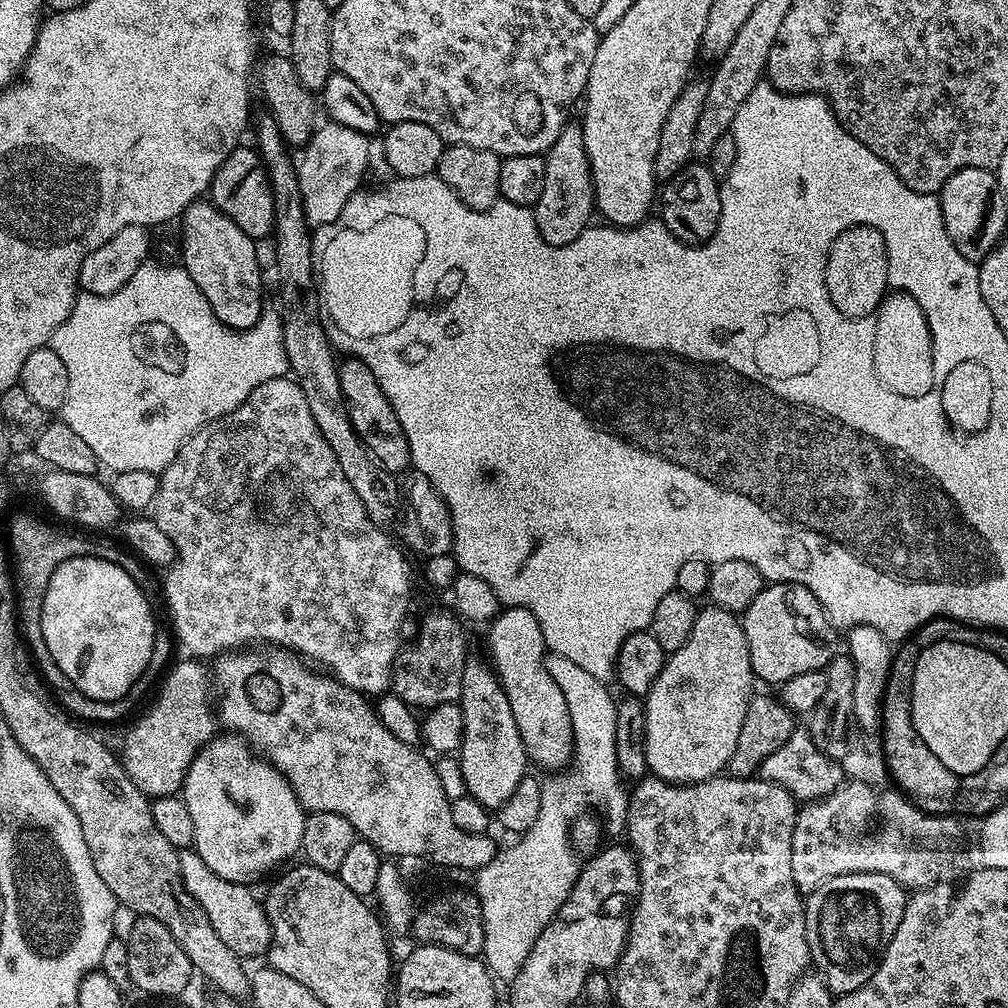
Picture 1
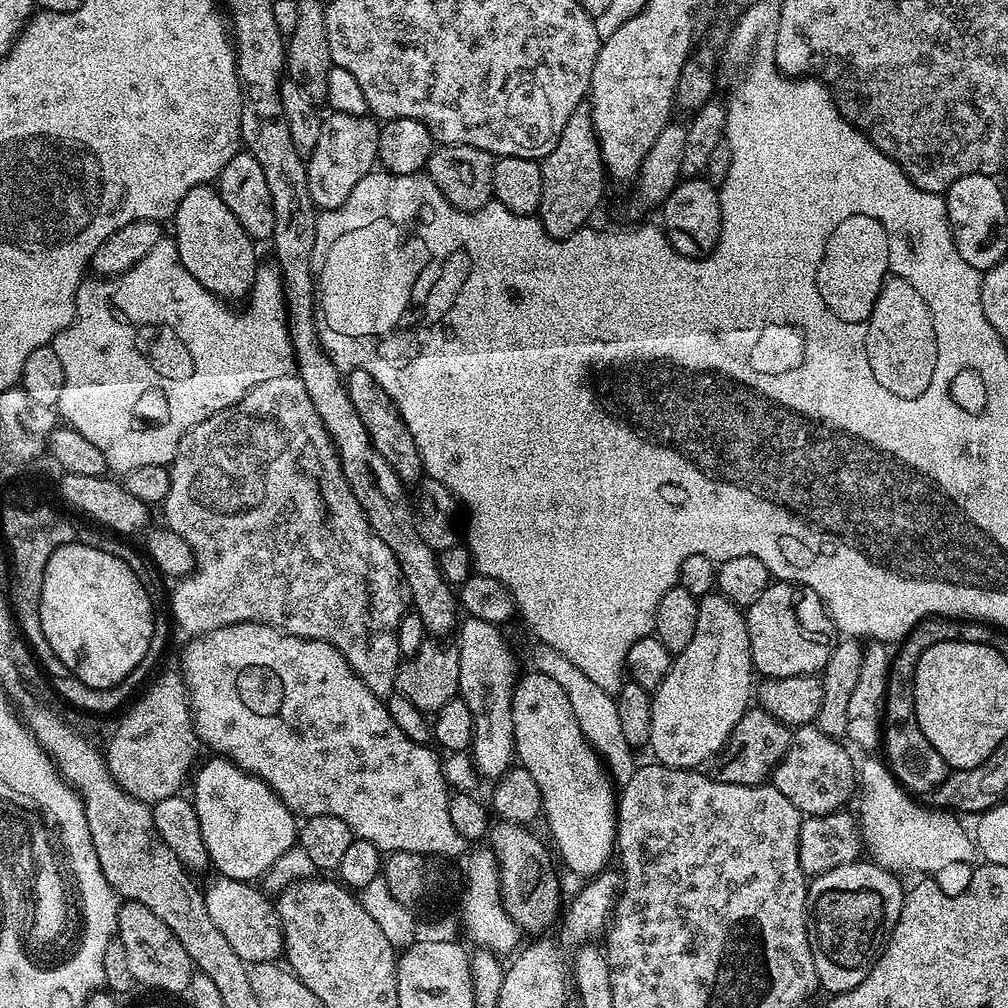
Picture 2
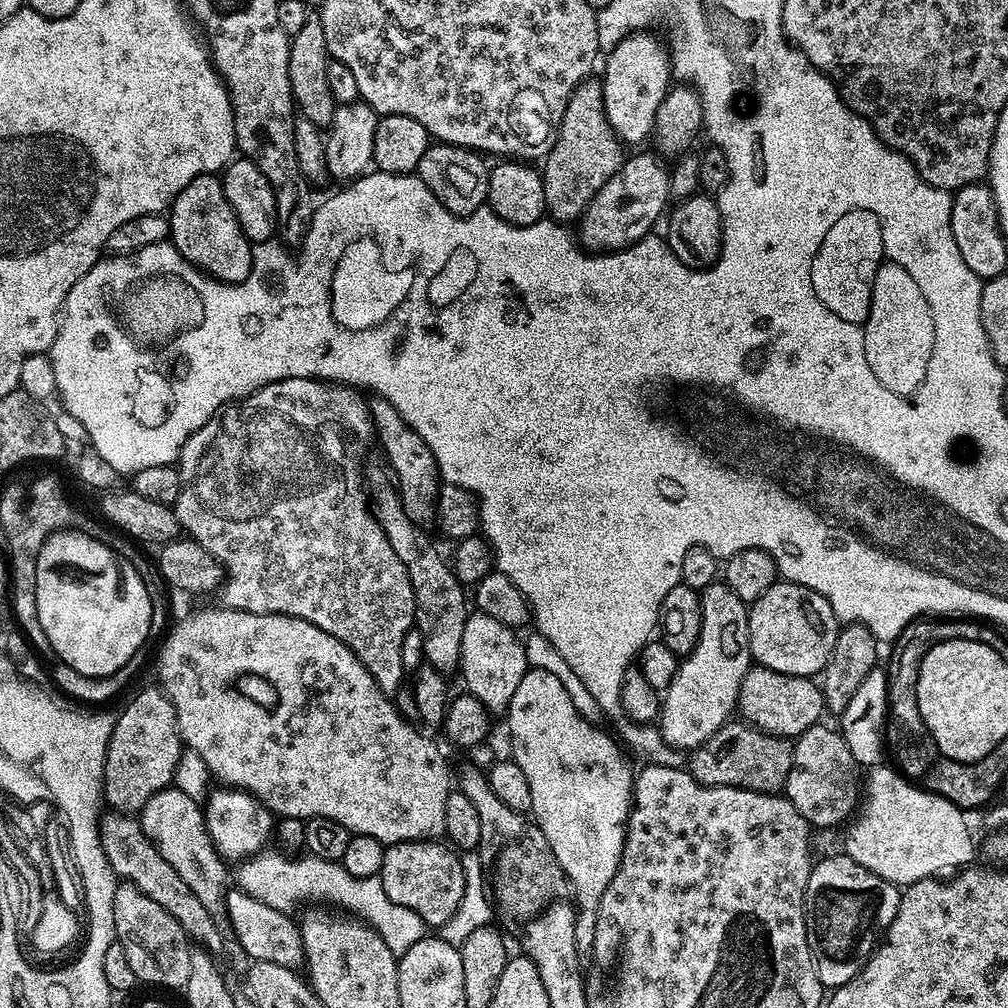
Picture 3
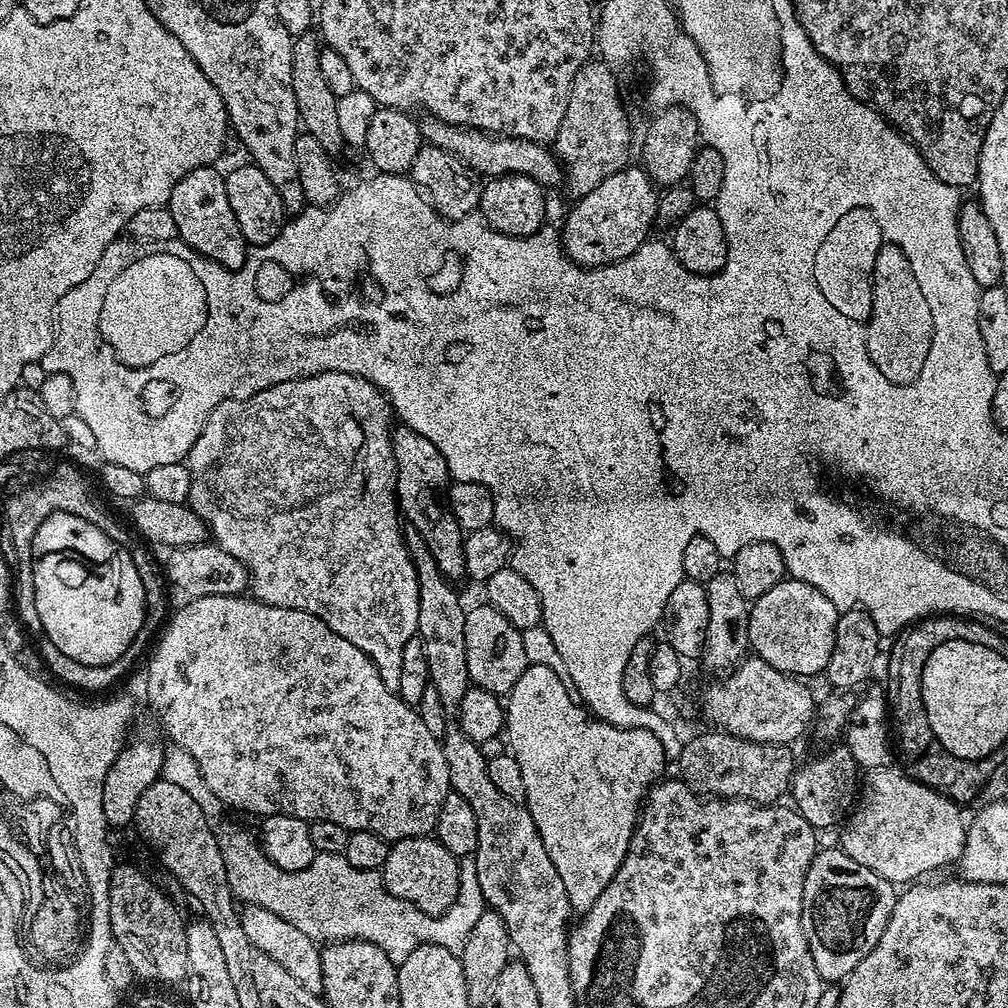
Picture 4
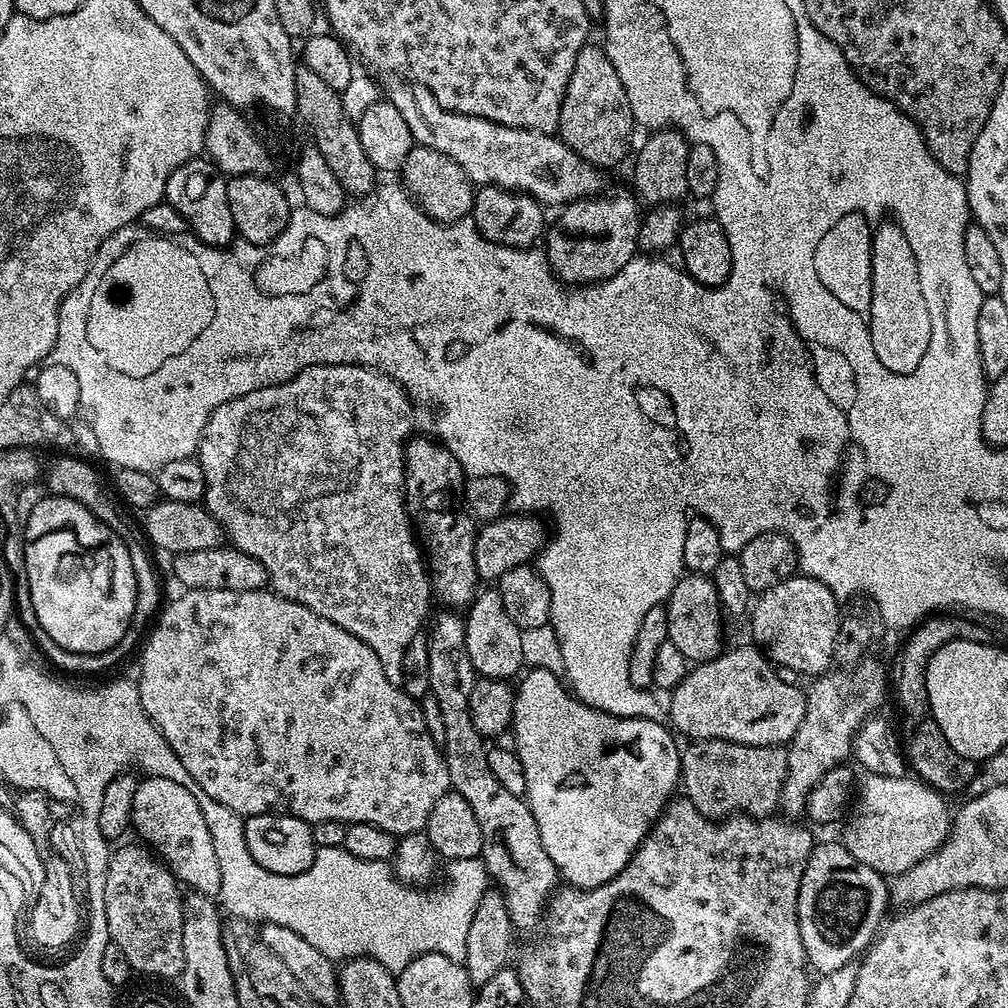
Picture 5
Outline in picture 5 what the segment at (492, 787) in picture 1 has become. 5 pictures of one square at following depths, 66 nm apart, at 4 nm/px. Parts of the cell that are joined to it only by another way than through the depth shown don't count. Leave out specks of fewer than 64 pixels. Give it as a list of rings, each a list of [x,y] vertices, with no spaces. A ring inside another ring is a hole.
[[[492,586],[477,591],[476,599],[466,609],[464,629],[466,630],[466,650],[470,650],[470,662],[477,677],[485,680],[511,681],[516,671],[525,667],[522,658],[522,631],[502,604],[497,589]]]

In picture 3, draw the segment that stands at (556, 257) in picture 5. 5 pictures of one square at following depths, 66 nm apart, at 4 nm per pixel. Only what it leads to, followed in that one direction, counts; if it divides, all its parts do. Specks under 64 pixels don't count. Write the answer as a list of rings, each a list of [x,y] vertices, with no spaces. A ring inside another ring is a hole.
[[[648,152],[641,156],[629,155],[624,165],[614,174],[614,178],[610,178],[610,182],[606,182],[606,186],[602,186],[598,194],[594,194],[590,206],[578,221],[578,240],[585,249],[594,252],[616,252],[620,248],[629,248],[655,229],[652,227],[655,226],[656,219],[665,215],[670,204],[670,172],[667,167],[660,165],[661,157],[656,156],[651,156]]]

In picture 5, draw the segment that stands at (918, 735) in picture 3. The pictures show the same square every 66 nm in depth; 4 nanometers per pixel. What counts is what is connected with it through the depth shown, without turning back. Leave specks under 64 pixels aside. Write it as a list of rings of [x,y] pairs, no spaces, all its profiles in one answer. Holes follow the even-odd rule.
[[[933,614],[920,621],[907,633],[908,641],[904,644],[904,649],[900,652],[900,661],[896,664],[896,680],[891,681],[890,688],[896,692],[896,704],[904,711],[904,716],[913,722],[920,722],[929,715],[928,695],[926,694],[926,666],[930,662],[930,658],[934,658],[934,654],[942,646],[946,646],[946,642],[954,642],[955,640],[969,640],[970,642],[978,642],[976,636],[975,619],[967,620],[964,616],[952,616],[956,614]]]

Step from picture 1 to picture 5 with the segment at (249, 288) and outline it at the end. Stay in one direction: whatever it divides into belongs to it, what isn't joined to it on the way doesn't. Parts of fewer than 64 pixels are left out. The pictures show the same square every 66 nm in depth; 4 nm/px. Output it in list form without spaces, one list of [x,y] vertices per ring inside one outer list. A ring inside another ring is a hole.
[[[197,158],[178,166],[170,178],[166,178],[164,200],[178,214],[182,214],[185,225],[190,229],[191,235],[212,248],[227,249],[233,243],[236,227],[234,218],[230,214],[230,198],[226,194],[228,180],[211,159]]]

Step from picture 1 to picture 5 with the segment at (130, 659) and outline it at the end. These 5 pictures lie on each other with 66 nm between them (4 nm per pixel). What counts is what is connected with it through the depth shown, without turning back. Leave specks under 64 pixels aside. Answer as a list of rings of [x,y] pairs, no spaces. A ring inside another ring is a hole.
[[[58,504],[49,515],[48,525],[33,531],[22,553],[28,588],[32,591],[30,603],[40,618],[40,628],[46,630],[48,636],[57,636],[61,642],[78,646],[83,652],[93,652],[94,646],[106,646],[110,638],[117,636],[118,630],[124,629],[126,614],[132,612],[132,571],[126,570],[124,548],[120,548],[118,541],[110,538],[110,533],[102,530],[92,516],[87,516],[84,508]]]

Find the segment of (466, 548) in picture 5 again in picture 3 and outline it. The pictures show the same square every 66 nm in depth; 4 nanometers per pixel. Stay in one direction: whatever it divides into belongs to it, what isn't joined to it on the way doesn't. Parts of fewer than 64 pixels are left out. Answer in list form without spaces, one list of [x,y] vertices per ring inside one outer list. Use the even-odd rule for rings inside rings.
[[[379,395],[368,400],[375,439],[380,439],[380,444],[384,447],[383,459],[394,477],[406,514],[418,525],[431,525],[436,518],[436,499],[442,483],[434,454],[430,454],[430,446],[422,442],[422,438],[405,422],[402,414],[394,410],[391,399],[387,395]]]

